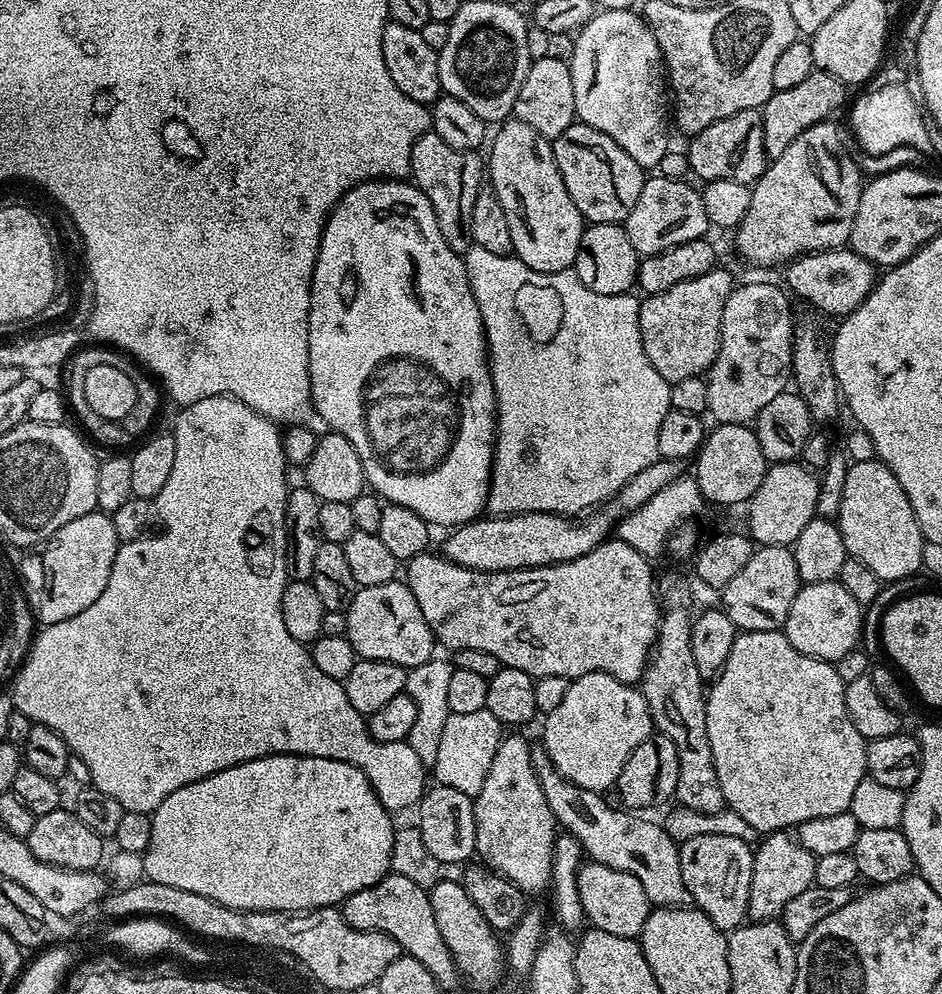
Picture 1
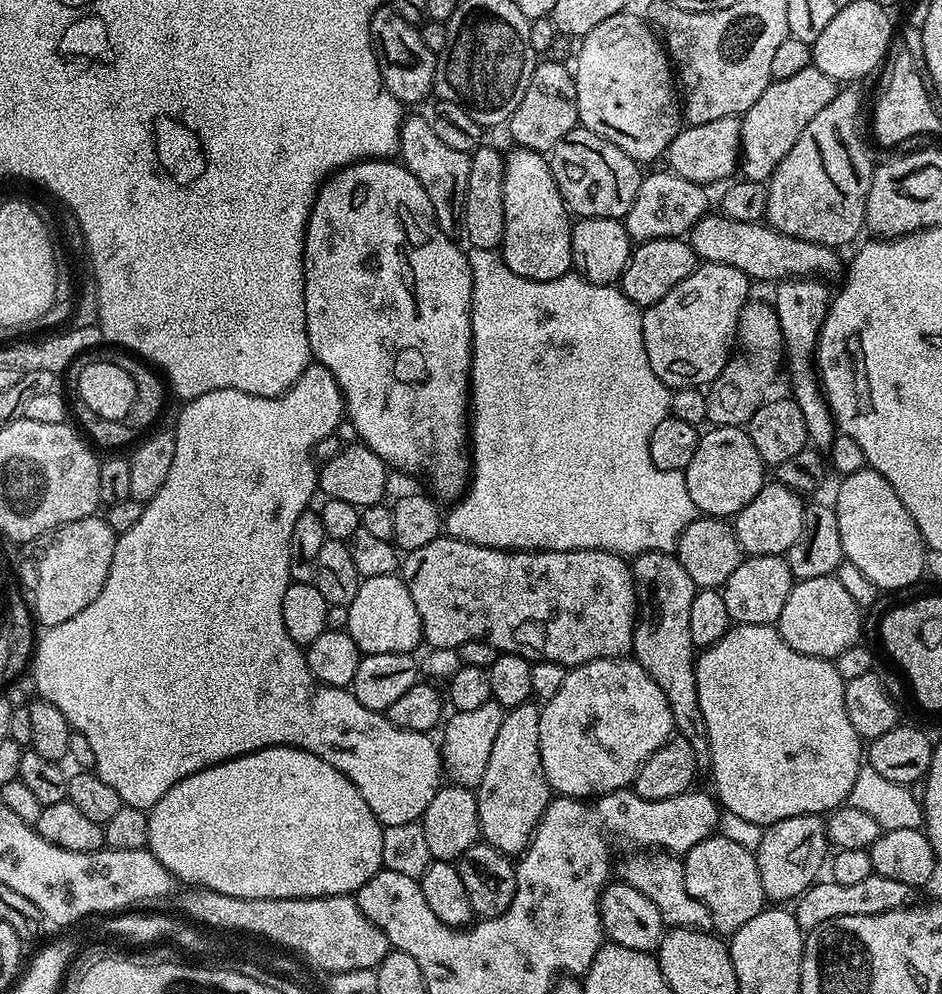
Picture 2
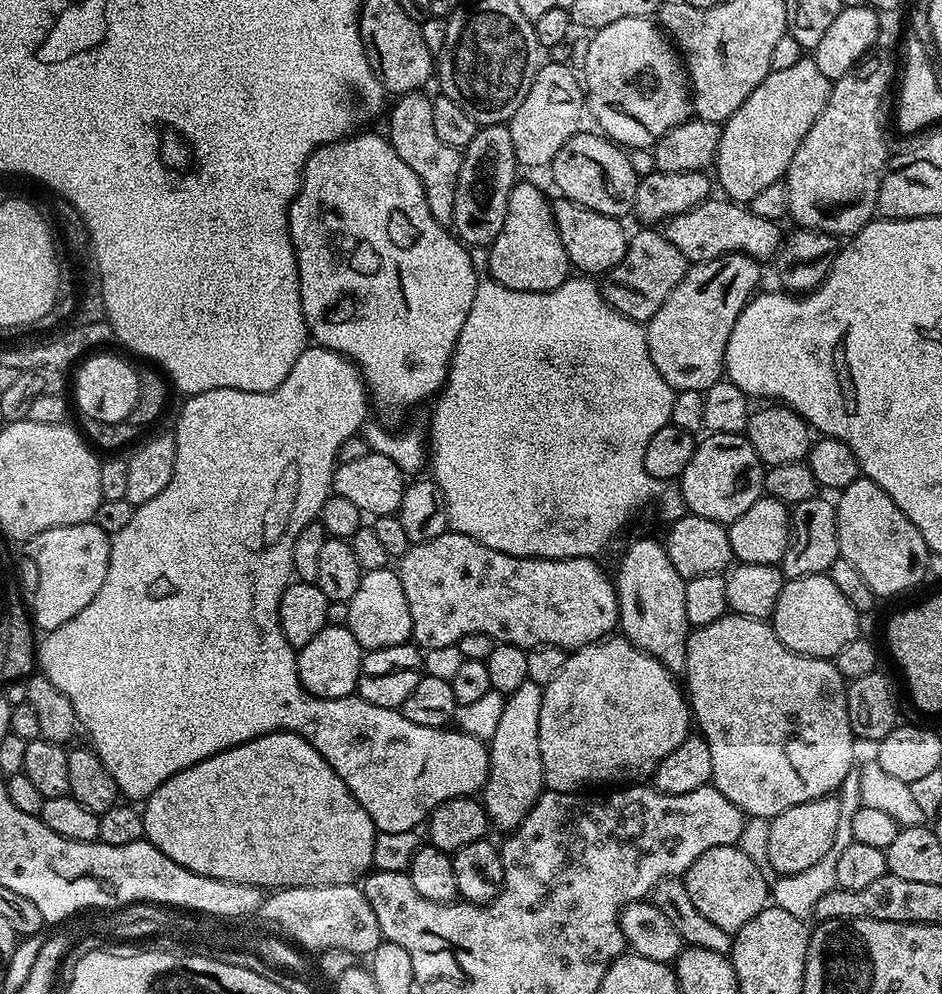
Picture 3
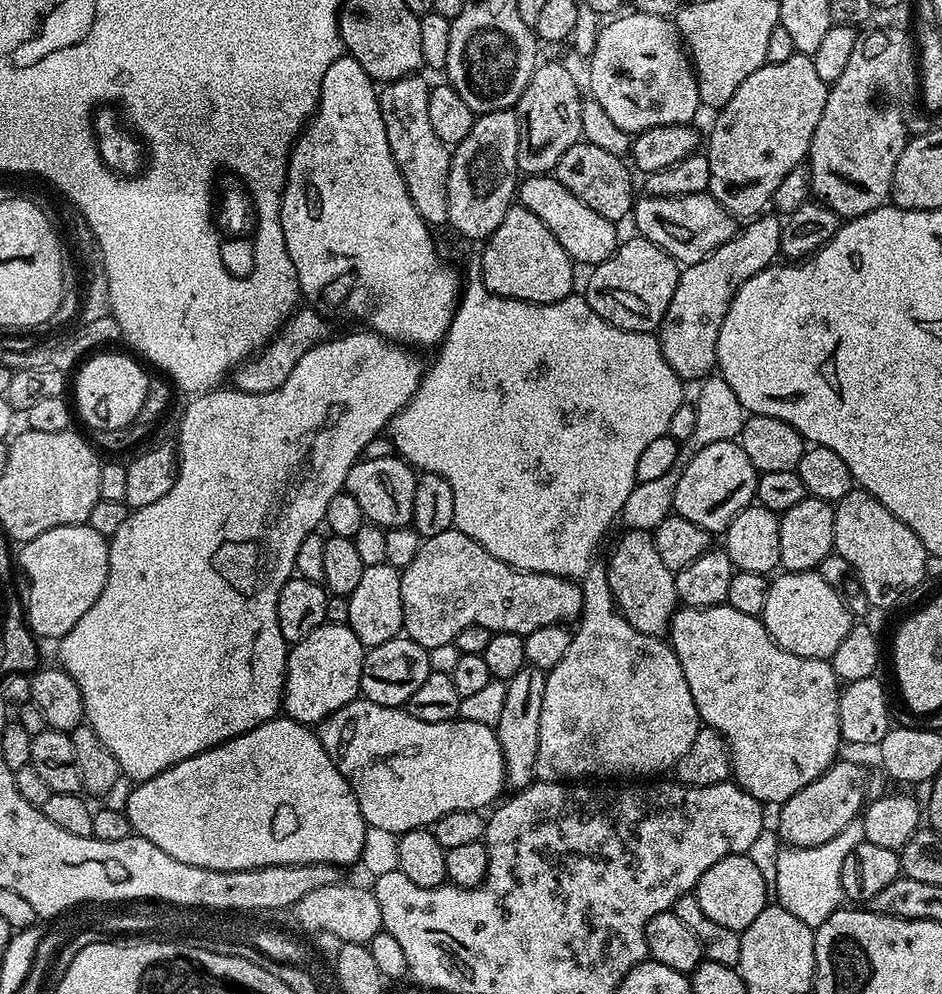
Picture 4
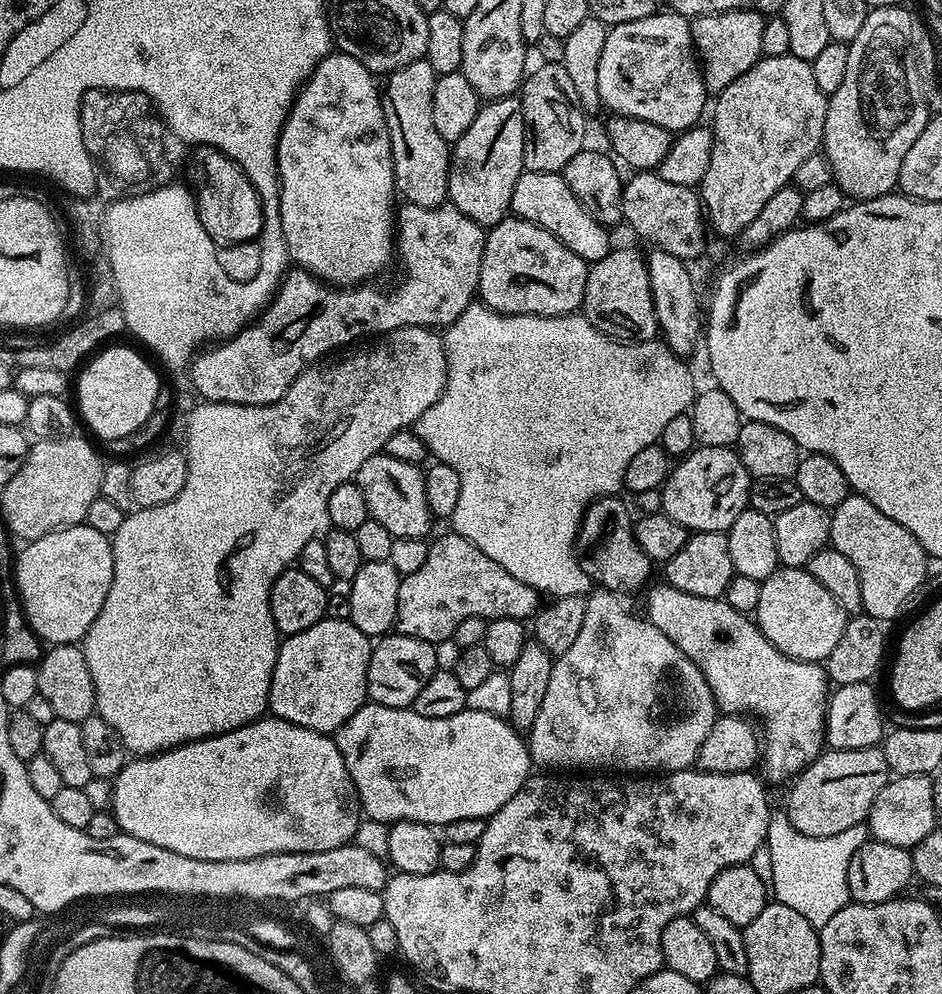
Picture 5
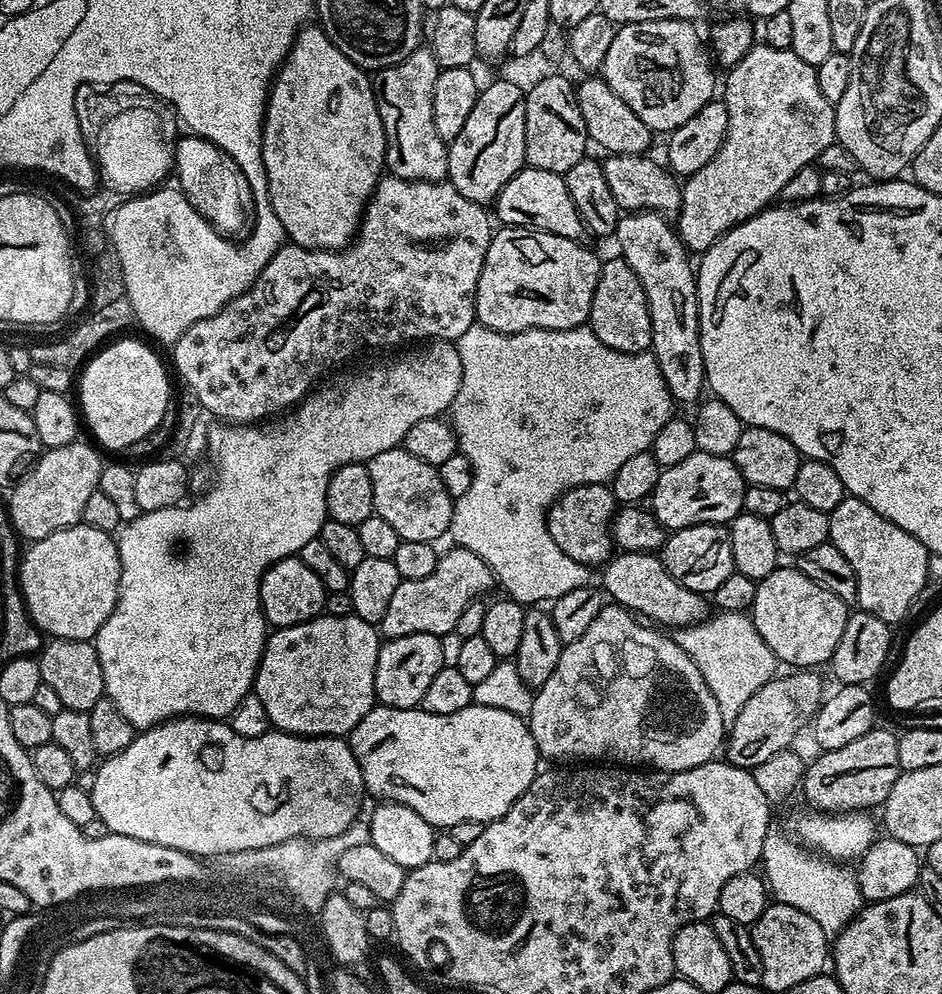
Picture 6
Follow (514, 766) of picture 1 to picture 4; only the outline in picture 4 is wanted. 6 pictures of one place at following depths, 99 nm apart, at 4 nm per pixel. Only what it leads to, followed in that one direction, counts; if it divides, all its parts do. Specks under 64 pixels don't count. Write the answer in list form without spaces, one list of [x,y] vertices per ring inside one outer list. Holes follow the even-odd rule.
[[[525,666],[506,681],[506,702],[502,718],[494,725],[504,755],[504,775],[509,789],[519,790],[536,780],[538,726],[542,718],[542,694],[546,694],[546,674],[541,668]]]

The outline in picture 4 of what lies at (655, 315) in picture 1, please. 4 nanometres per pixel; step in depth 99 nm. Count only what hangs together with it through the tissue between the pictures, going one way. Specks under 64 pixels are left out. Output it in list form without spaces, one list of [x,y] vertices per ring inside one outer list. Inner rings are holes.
[[[761,214],[751,222],[739,229],[730,242],[718,246],[702,262],[689,264],[681,271],[680,281],[674,290],[674,298],[670,298],[670,306],[666,310],[664,320],[660,323],[658,329],[658,339],[662,346],[662,354],[666,362],[685,382],[700,382],[709,375],[708,371],[716,368],[716,343],[718,342],[718,330],[722,330],[722,322],[732,305],[732,299],[735,298],[736,292],[750,278],[754,278],[759,272],[766,268],[773,267],[775,256],[781,255],[780,250],[780,233],[782,231],[782,220],[779,215]]]

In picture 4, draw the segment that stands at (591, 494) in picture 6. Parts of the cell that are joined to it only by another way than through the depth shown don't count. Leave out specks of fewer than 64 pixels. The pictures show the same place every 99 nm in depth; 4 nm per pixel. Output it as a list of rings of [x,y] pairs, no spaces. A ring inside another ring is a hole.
[[[629,528],[621,531],[620,541],[612,548],[612,557],[606,560],[608,581],[612,595],[616,597],[616,607],[639,632],[649,632],[651,636],[663,637],[669,631],[672,616],[678,607],[676,594],[676,573],[662,562],[652,541],[652,532],[642,528]]]

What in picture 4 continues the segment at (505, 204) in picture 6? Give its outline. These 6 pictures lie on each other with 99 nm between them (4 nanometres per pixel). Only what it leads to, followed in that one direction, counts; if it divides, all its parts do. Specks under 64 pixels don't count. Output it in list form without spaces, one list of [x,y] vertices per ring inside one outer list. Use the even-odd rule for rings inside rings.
[[[525,175],[518,184],[518,204],[519,207],[530,210],[530,214],[538,214],[538,218],[542,218],[550,234],[558,238],[562,250],[566,250],[568,257],[577,265],[595,266],[606,262],[606,258],[616,253],[618,247],[617,221],[602,218],[602,214],[590,210],[590,206],[574,198],[574,194],[570,194],[570,190],[566,190],[566,186],[562,186],[562,182],[556,179],[555,175]]]

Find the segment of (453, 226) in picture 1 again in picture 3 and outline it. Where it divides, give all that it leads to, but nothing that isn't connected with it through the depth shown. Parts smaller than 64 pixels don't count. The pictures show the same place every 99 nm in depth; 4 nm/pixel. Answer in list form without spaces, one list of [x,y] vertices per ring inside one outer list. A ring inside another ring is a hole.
[[[423,91],[408,92],[395,101],[392,113],[388,116],[386,139],[394,146],[398,158],[418,174],[422,190],[426,194],[426,206],[439,224],[451,225],[454,218],[454,190],[458,186],[458,170],[462,159],[461,149],[446,146],[434,131],[432,100],[424,97]]]

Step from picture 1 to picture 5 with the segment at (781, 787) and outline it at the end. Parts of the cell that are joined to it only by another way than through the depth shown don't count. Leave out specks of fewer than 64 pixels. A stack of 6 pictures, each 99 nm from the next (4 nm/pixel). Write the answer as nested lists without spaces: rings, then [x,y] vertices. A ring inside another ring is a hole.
[[[667,582],[653,583],[647,589],[648,612],[646,619],[694,666],[698,668],[716,700],[716,707],[724,714],[749,714],[753,712],[756,716],[764,719],[764,732],[762,728],[762,768],[763,775],[769,781],[785,780],[791,781],[800,775],[825,747],[824,739],[824,715],[828,709],[828,698],[830,695],[830,681],[827,671],[819,663],[810,660],[795,660],[786,654],[782,654],[762,634],[760,625],[755,619],[749,618],[745,613],[734,610],[722,598],[698,598],[694,594],[686,594],[678,590],[673,584]]]

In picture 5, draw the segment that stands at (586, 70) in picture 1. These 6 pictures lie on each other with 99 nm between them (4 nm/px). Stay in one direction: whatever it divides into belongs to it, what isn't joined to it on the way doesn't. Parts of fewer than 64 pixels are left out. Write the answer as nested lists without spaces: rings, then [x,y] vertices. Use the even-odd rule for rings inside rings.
[[[661,10],[638,22],[611,25],[598,65],[598,90],[605,109],[654,122],[654,126],[662,126],[667,132],[679,134],[685,128],[699,125],[710,93],[704,87],[689,17]]]

